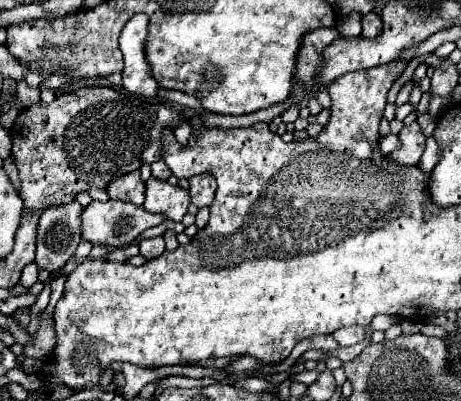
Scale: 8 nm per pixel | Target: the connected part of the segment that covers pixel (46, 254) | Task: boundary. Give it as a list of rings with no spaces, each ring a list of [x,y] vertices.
[[[80,203],[46,207],[38,223],[36,263],[40,269],[60,269],[80,243]]]

